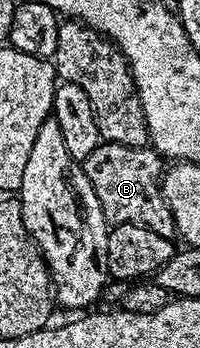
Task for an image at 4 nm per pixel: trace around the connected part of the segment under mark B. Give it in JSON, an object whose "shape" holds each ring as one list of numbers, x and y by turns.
{"shape":[[101,141,95,152,85,158,83,169,87,180,91,180,91,188,95,188,95,196,99,196,99,208,103,208,110,227,139,224,164,238,177,238,175,220,161,191,163,159,156,150,149,146,127,148,127,144]]}

